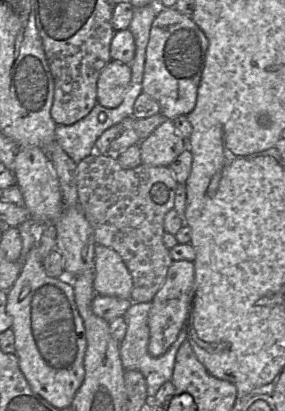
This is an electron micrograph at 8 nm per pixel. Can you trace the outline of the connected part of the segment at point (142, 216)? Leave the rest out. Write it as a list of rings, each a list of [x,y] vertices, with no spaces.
[[[95,151],[77,164],[76,182],[78,207],[93,229],[96,244],[117,252],[132,277],[130,300],[136,303],[151,302],[165,281],[172,263],[170,250],[163,244],[165,214],[174,207],[178,183],[170,167],[148,166],[141,163],[135,168],[124,168],[115,154]]]

